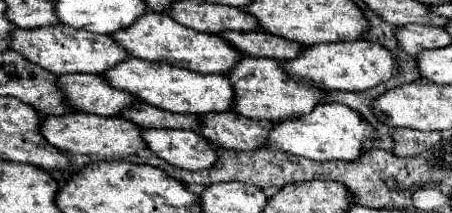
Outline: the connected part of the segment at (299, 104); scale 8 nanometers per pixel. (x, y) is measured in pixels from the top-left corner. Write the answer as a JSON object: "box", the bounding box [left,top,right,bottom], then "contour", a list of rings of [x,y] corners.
{"box":[227,56,323,120],"contour":[[[243,56],[237,66],[227,72],[227,78],[233,84],[233,110],[245,118],[253,120],[287,120],[291,114],[307,114],[321,102],[323,90],[313,88],[313,84],[297,84],[291,80],[279,66],[277,60],[271,58],[253,58]]]}

